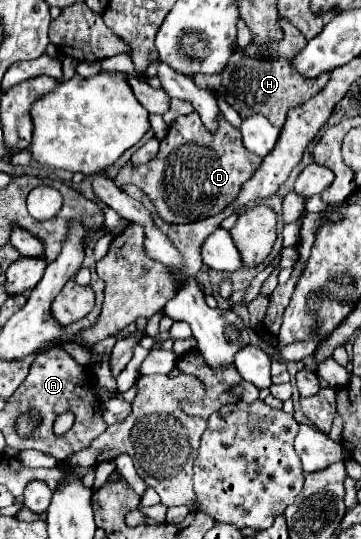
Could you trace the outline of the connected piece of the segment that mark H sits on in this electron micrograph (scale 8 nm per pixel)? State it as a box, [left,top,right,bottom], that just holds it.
[194,23,330,127]

